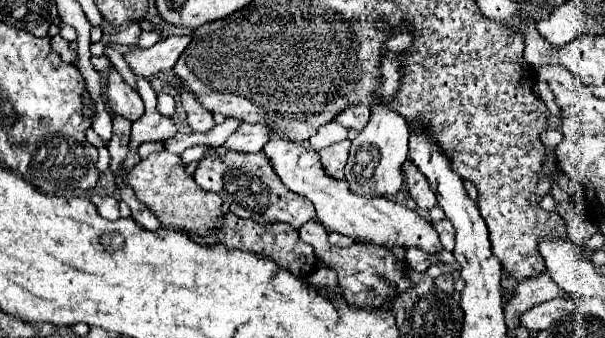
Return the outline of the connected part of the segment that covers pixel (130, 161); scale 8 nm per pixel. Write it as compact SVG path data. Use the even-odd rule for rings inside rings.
M138 76L136 82L138 82L138 94L144 98L144 104L146 104L146 114L142 116L142 122L134 122L134 126L132 126L132 136L130 136L130 144L128 144L130 152L122 162L122 172L120 172L122 176L126 176L128 170L140 162L138 146L142 142L168 140L168 138L176 136L174 122L170 118L162 116L156 108L156 96L154 96L154 90L152 90L148 78Z

